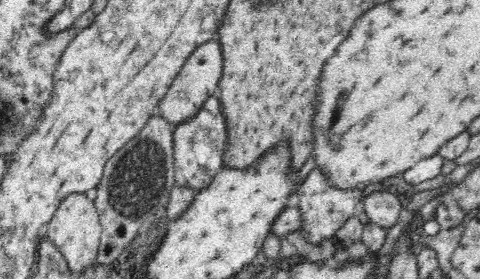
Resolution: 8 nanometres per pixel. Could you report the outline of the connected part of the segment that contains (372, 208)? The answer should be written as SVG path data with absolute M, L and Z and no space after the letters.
M374 191L364 197L363 209L370 221L387 230L397 223L401 208L397 196L388 191Z

